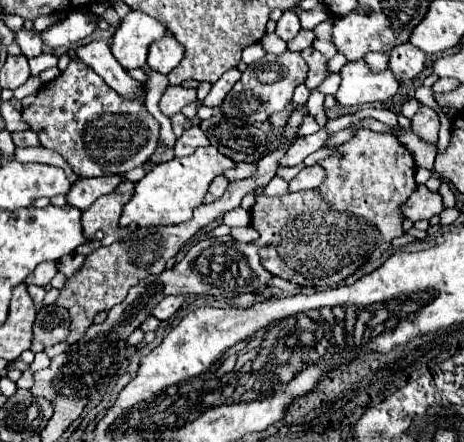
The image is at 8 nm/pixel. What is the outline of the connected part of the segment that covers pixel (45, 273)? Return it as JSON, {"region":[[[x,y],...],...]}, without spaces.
{"region":[[[45,261],[45,263],[41,263],[41,265],[25,279],[25,283],[27,283],[27,285],[33,283],[33,285],[45,287],[45,285],[49,285],[49,281],[55,277],[55,273],[57,273],[57,263],[55,263],[55,261]]]}

